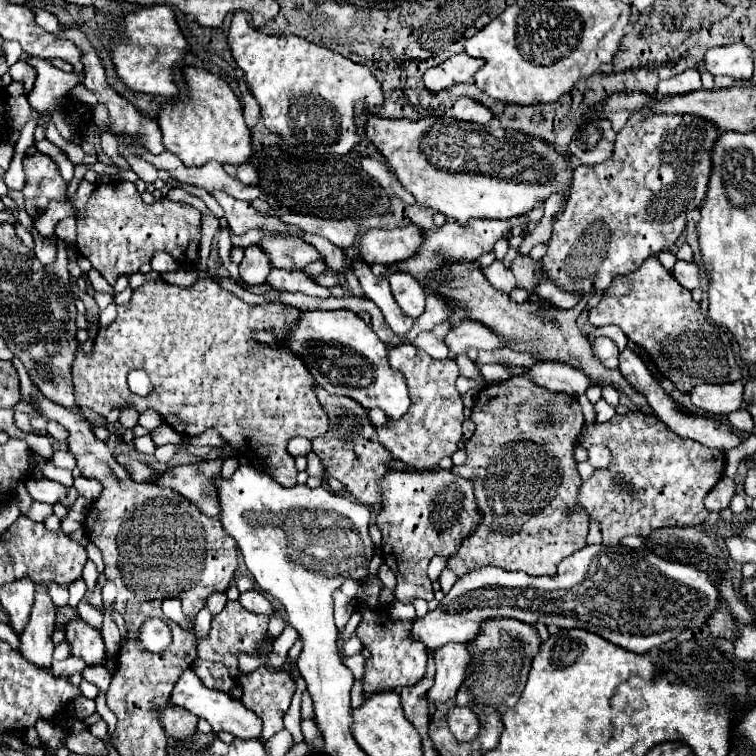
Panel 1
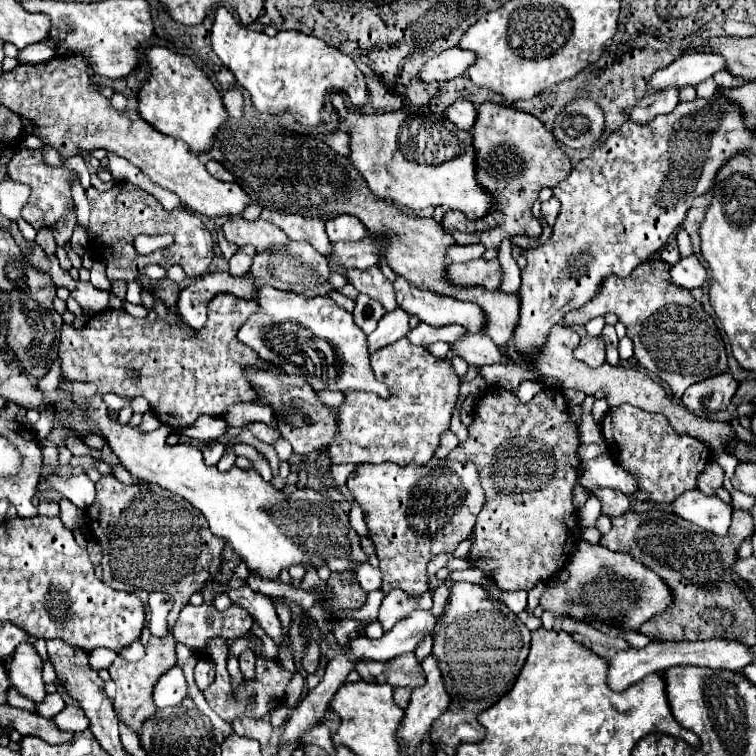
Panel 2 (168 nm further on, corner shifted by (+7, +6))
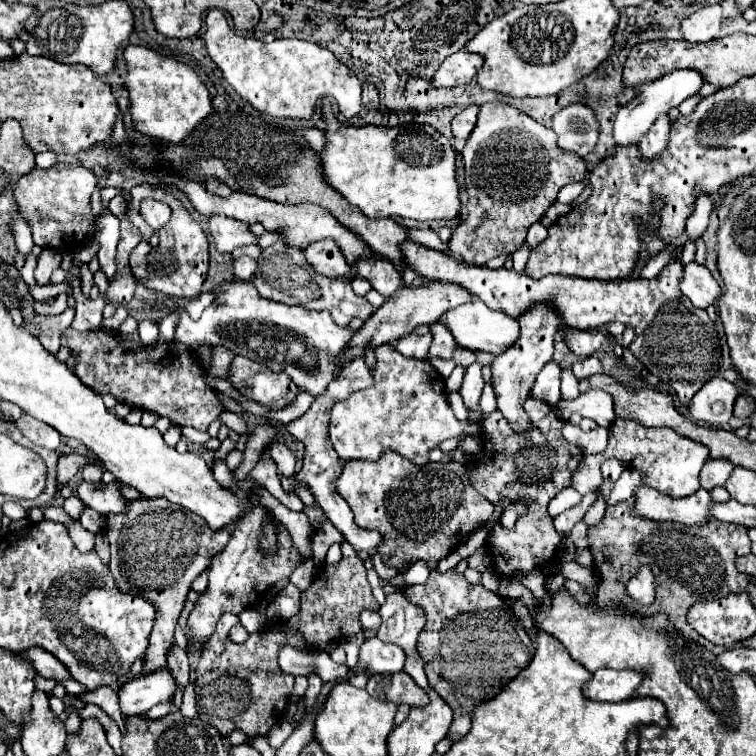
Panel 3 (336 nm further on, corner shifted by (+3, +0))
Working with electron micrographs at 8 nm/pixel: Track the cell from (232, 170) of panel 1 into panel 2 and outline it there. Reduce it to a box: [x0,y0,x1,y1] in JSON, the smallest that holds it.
[206,158,232,180]

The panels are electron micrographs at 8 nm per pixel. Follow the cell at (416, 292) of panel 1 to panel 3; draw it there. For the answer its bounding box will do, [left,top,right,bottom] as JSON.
[440,300,520,356]

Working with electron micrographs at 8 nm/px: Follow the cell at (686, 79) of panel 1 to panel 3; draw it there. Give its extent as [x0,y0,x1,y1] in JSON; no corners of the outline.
[638,114,670,162]

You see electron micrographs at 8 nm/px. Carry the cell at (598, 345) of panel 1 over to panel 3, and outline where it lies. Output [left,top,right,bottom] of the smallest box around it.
[572,356,602,378]

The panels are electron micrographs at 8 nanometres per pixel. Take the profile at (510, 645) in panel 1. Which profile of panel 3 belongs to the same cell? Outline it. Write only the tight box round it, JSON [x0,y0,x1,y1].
[404,568,532,738]

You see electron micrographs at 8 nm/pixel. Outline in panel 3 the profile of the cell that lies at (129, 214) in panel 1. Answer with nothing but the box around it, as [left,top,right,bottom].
[128,184,208,300]

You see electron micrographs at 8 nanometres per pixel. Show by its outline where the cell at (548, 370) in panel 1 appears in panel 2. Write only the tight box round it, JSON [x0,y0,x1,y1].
[452,334,506,366]

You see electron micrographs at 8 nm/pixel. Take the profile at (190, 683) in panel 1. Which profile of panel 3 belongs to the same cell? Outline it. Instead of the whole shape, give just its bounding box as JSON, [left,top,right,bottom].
[118,670,176,716]

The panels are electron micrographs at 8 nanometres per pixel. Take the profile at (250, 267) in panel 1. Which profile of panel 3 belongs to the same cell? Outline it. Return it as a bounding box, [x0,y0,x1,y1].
[234,256,256,280]

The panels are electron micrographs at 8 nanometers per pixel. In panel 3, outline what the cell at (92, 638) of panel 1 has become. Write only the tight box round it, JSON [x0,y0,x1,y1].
[18,648,68,682]

